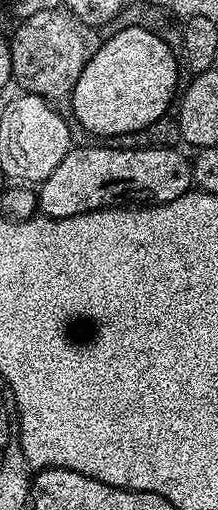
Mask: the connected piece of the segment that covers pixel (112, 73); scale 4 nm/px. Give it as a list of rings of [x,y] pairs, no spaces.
[[[140,27],[128,29],[126,34],[116,32],[114,36],[103,38],[99,42],[96,53],[90,58],[88,65],[84,65],[84,73],[80,73],[80,81],[76,81],[70,96],[70,106],[74,108],[74,115],[80,125],[84,125],[91,136],[105,137],[139,131],[152,125],[152,121],[163,118],[169,112],[166,111],[169,107],[171,110],[179,90],[178,69],[180,70],[180,60],[155,33]]]

